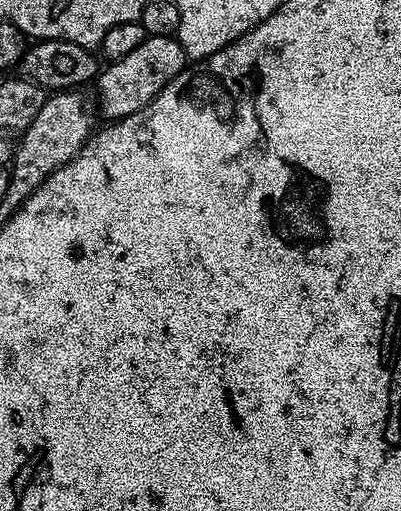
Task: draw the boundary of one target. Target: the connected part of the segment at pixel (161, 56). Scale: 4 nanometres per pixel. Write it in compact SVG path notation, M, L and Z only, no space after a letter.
M149 36L145 42L138 44L138 48L134 48L134 52L130 52L130 56L105 65L94 82L101 112L108 120L119 120L150 104L150 100L154 100L154 96L158 96L158 92L162 92L174 76L184 71L184 54L186 58L185 47L175 37Z

